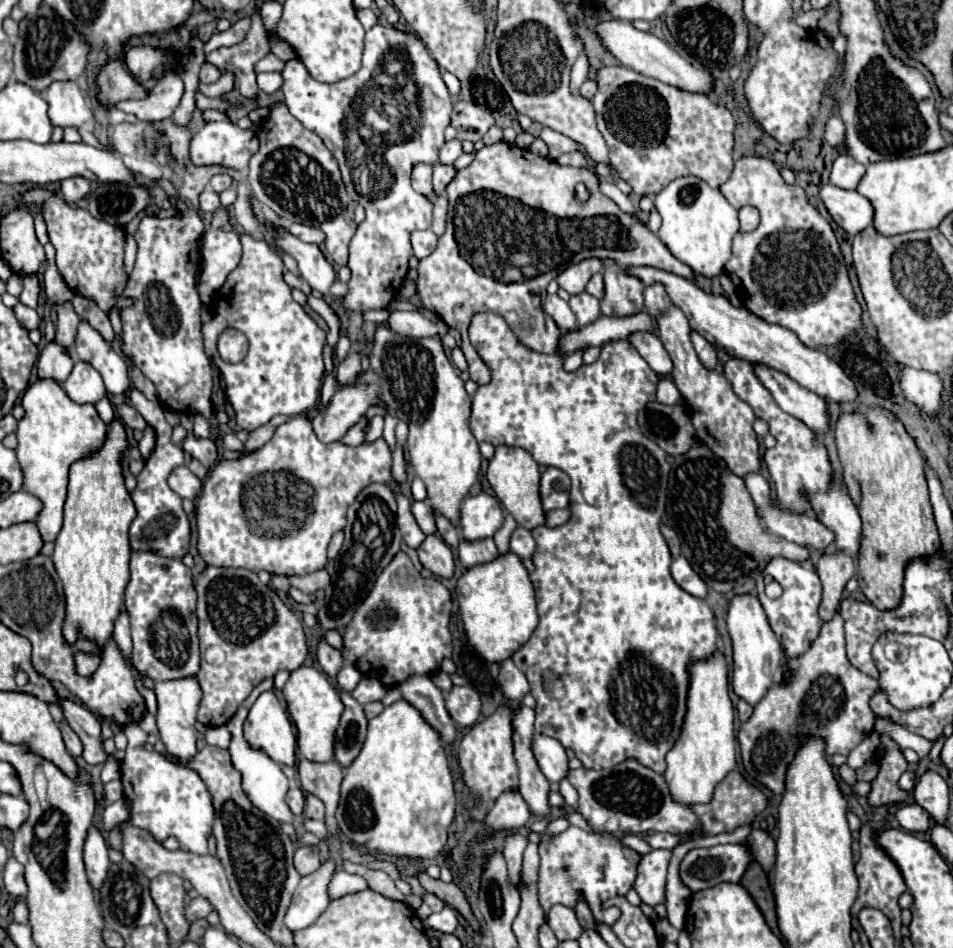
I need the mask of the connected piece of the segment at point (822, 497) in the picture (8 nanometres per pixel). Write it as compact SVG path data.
M833 480L829 492L811 496L811 508L817 520L835 534L835 548L851 556L857 564L861 550L861 520L845 488Z

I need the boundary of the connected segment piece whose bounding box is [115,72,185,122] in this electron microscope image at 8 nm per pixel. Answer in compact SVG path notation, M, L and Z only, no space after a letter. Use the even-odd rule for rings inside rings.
M169 72L155 84L155 88L147 92L145 98L121 100L115 104L115 108L127 114L135 114L141 122L161 122L169 118L171 112L177 108L183 92L185 84L179 78L179 74Z

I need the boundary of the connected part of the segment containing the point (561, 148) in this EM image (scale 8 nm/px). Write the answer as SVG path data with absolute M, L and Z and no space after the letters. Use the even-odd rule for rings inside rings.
M543 128L541 134L539 134L539 138L549 146L551 158L557 158L557 156L563 154L563 152L573 152L573 150L577 150L577 144L575 144L571 138L563 136L563 134L559 134L559 132L551 130L551 128Z

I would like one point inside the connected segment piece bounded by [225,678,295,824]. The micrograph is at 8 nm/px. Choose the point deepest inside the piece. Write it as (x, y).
(265, 784)

